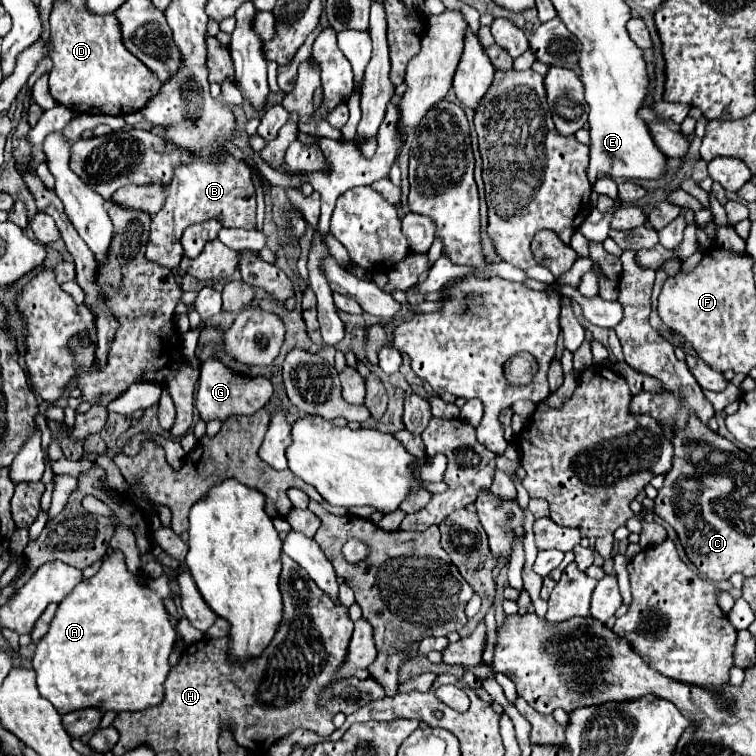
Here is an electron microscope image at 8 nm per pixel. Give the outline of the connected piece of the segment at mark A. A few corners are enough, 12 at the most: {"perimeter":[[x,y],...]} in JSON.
{"perimeter":[[115,551],[37,643],[59,715],[145,711],[177,633],[167,577]]}

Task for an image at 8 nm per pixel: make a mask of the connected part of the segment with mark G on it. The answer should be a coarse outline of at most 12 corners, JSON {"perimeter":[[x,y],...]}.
{"perimeter":[[201,365],[195,407],[205,423],[253,415],[271,399],[265,377]]}

